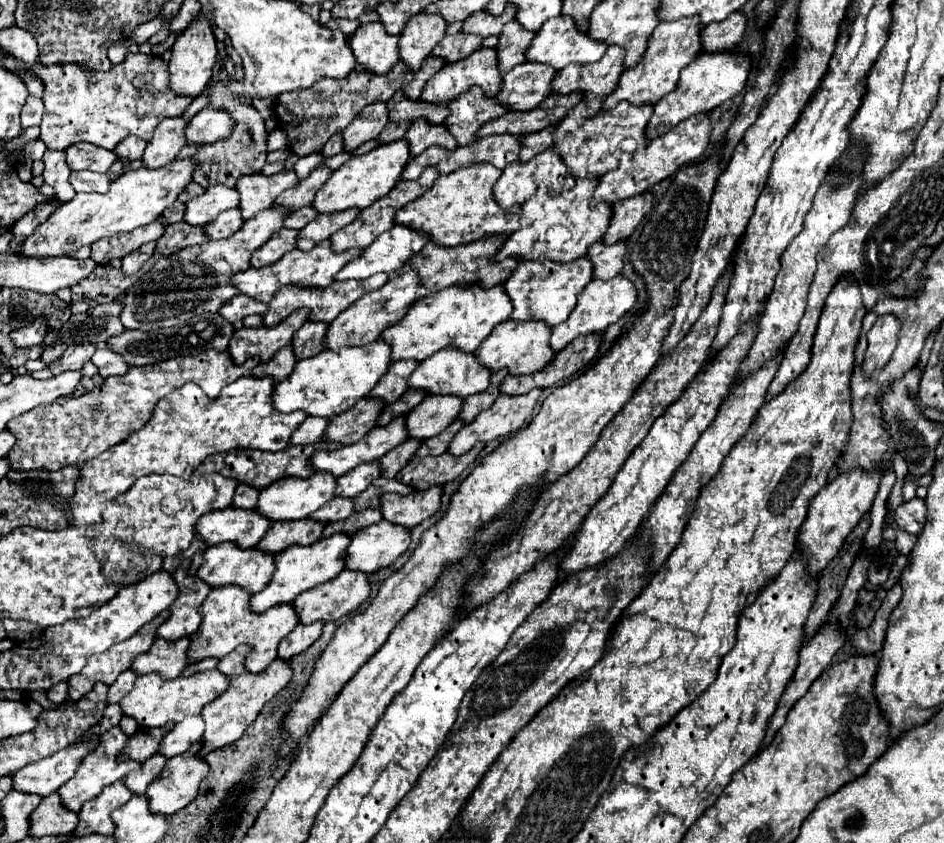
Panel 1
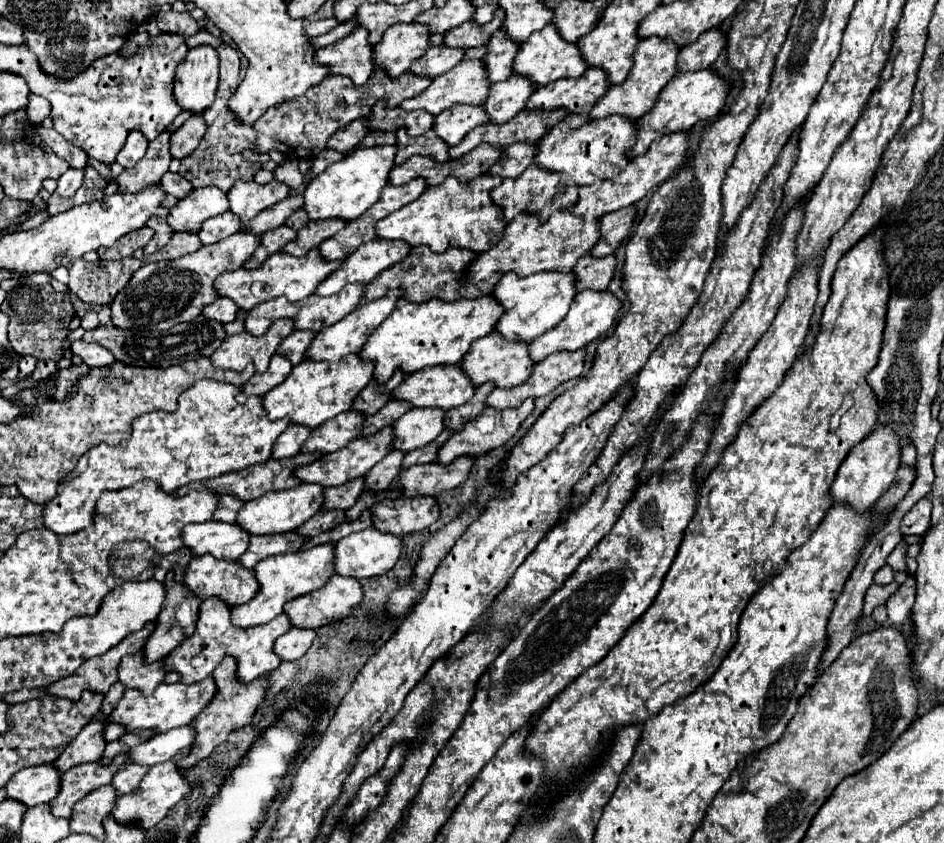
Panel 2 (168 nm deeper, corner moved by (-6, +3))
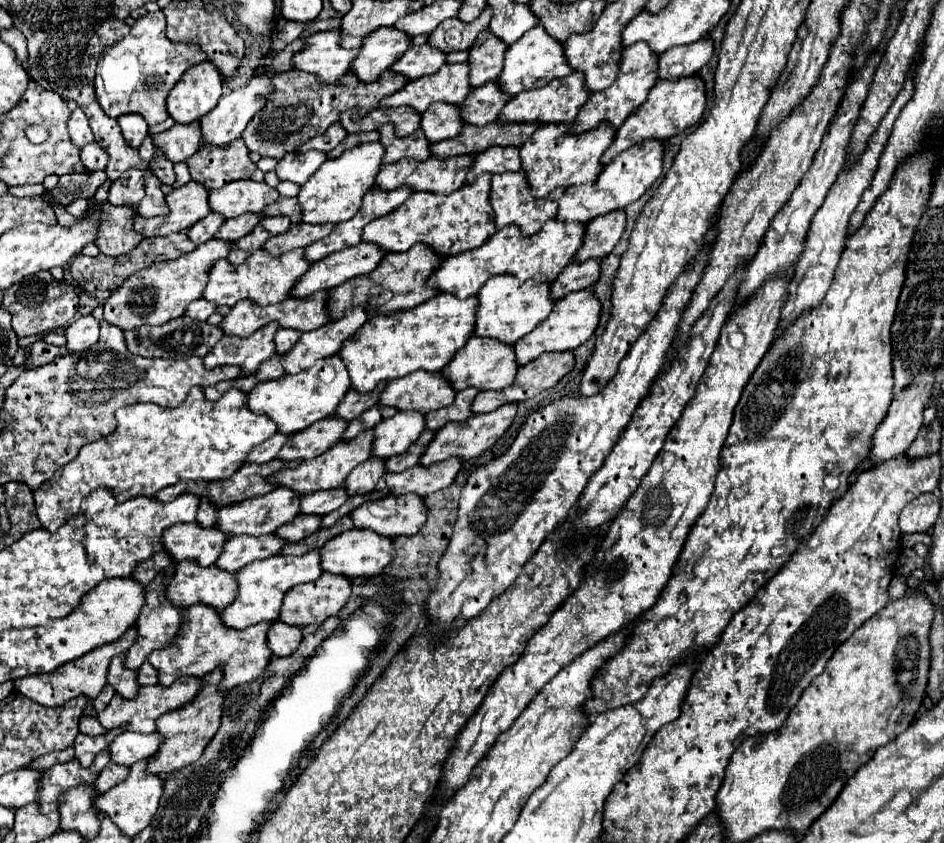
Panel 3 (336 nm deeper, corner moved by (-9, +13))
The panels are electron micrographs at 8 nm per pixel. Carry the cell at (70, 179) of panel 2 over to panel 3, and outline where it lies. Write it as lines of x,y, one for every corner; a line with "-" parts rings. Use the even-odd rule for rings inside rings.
96,142
84,146
80,158
82,158
82,166
90,172
92,170
104,170
104,166
108,162
108,154
104,154
104,150
100,150
100,146
96,146

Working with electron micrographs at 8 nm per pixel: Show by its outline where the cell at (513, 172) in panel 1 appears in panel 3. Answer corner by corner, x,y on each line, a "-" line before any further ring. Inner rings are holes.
522,170
492,176
490,202
496,214
496,228
516,224
524,236
536,234
542,224
552,218
546,212
540,212
540,202
530,194
530,186

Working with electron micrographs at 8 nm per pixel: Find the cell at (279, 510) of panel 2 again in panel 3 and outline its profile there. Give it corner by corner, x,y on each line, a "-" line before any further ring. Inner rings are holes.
280,486
280,488
276,488
268,494
246,498
242,502
232,504
232,506
222,506
218,510
216,526
220,526
220,530
224,530
230,536
238,536
238,534
250,534
250,536
274,534
278,526
290,522
292,518
296,518
300,514
300,500
302,500
302,496
298,492
294,492
286,486

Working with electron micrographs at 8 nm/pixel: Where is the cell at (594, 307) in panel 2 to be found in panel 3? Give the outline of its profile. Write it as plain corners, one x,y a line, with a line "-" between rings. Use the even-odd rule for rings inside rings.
592,290
572,292
572,294
556,300
556,306
554,306
552,314
544,322
540,322
540,326
536,326
536,330
532,330
524,338
520,338
520,342
514,344
518,364
524,366
524,364
536,360
542,352
562,352
562,350
574,350
574,348
578,348
598,328
600,310
602,310
602,304
594,296

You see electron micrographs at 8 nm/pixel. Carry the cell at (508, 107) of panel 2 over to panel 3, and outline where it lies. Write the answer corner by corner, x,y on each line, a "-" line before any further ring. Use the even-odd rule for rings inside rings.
496,80
486,82
480,88
474,88
472,96
468,94
468,98
462,102
462,118
474,126
486,126
490,122
496,122
500,110
506,106
506,102
510,102
510,98
512,96
508,96

